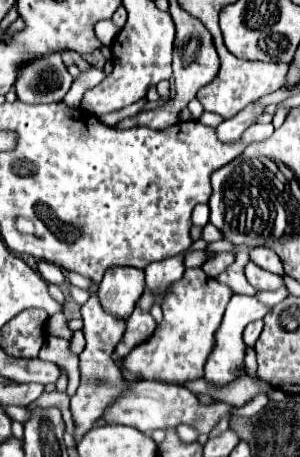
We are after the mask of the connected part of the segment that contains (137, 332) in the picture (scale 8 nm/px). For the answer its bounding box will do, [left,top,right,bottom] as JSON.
[116,309,156,357]

